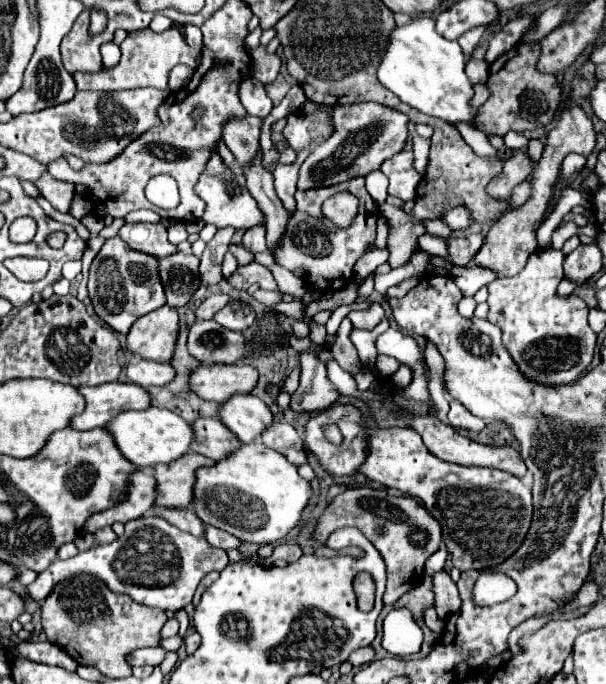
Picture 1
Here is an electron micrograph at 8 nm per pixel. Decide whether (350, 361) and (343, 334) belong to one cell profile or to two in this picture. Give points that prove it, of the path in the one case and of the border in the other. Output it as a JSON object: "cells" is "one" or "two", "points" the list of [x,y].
{"cells":"one","points":[[347,348]]}

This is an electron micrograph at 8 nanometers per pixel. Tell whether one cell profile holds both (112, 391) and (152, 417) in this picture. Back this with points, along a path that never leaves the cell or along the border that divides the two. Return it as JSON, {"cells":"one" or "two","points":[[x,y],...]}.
{"cells":"two","points":[[106,427],[110,421],[113,421],[118,415],[122,415],[123,412],[146,410],[152,406]]}

